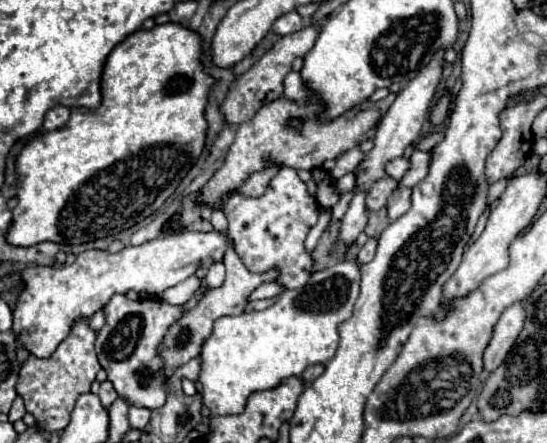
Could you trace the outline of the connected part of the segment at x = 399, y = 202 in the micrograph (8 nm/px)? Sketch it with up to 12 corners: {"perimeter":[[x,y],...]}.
{"perimeter":[[395,189],[387,203],[391,221],[409,211],[411,189]]}

